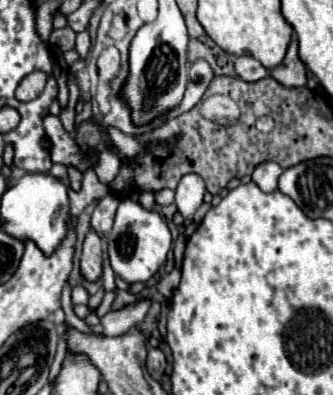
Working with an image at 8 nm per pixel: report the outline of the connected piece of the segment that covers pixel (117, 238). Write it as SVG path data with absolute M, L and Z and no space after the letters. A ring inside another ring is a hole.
M126 197L120 201L114 225L108 233L102 235L102 241L106 245L106 253L110 257L114 273L124 281L134 283L134 281L150 281L158 273L170 251L172 235L166 221L156 211L144 209L138 201Z

